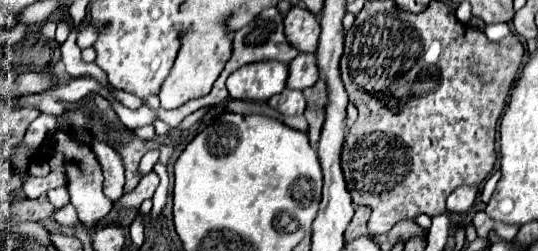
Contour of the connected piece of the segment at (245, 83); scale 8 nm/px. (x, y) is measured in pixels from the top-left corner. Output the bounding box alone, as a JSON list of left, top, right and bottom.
[226,60,288,102]

